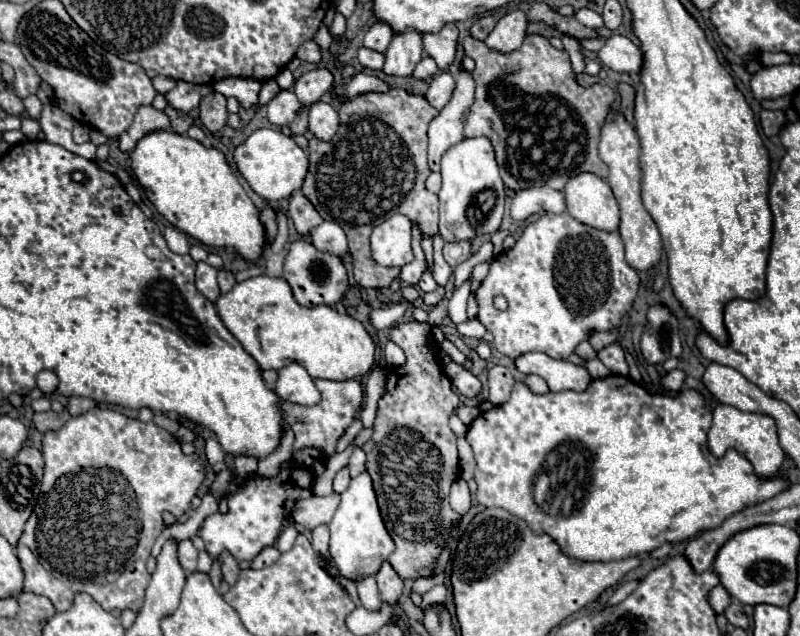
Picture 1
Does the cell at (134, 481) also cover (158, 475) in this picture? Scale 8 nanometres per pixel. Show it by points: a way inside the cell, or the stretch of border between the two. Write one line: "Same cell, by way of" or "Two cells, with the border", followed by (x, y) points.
Same cell, by way of (146, 478)

